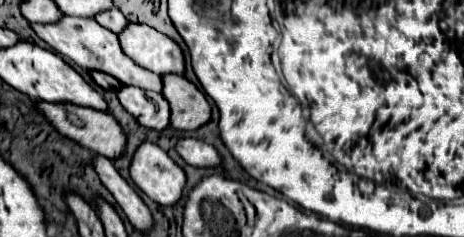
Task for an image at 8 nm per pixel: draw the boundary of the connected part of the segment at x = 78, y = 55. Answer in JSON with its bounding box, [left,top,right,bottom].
[31,16,163,92]

